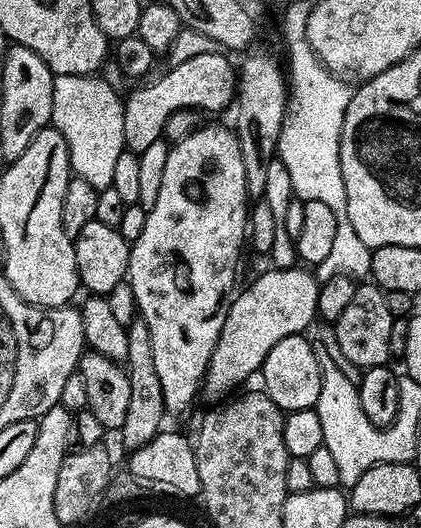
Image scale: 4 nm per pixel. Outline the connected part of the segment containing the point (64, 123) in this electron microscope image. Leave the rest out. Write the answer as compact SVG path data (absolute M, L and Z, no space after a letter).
M54 75L53 77L53 117L51 126L63 133L63 141L67 141L69 150L69 165L73 175L83 177L91 185L99 189L113 186L115 165L119 153L126 151L123 135L124 102L122 96L117 96L118 88L108 83L104 77L91 75Z

